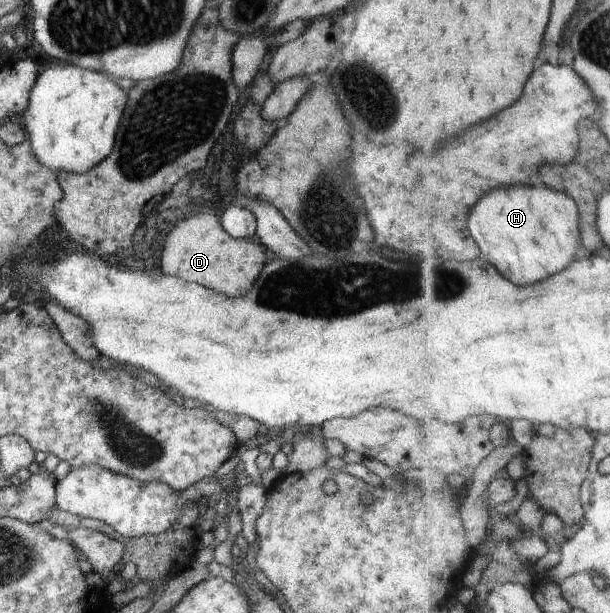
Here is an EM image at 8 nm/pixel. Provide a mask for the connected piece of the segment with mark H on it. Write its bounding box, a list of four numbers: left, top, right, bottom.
[469,185,585,287]

